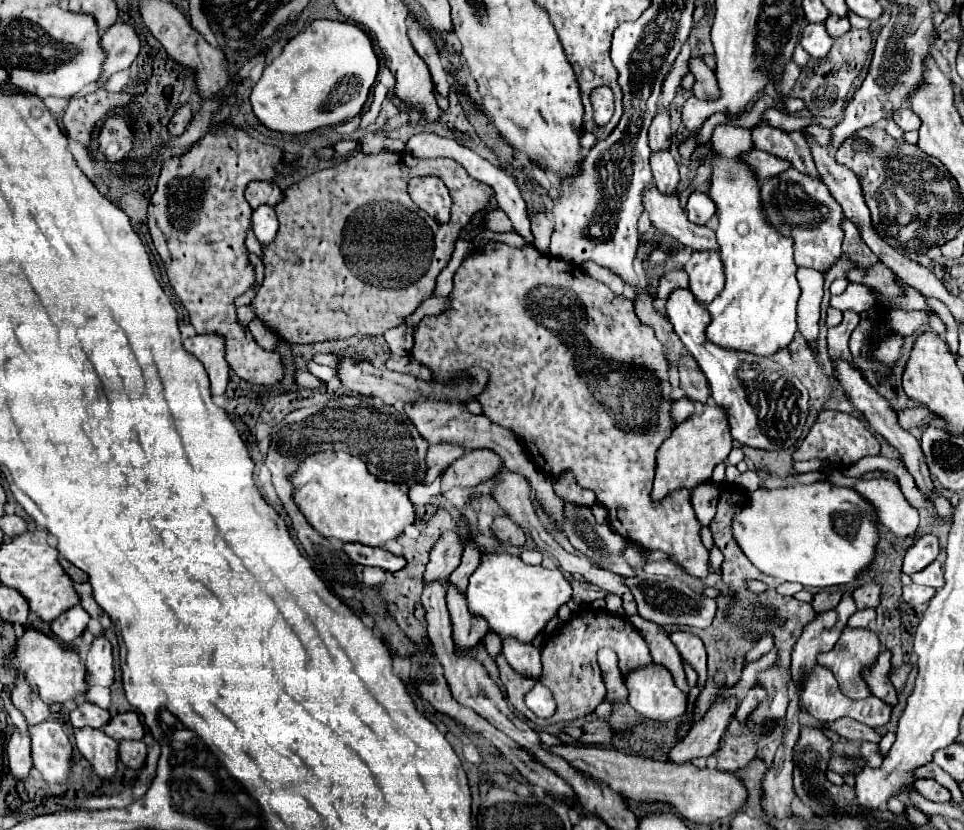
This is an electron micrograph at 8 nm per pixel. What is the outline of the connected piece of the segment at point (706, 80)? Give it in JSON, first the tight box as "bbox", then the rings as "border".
{"bbox":[688,57,716,99],"border":[[[690,57],[688,59],[688,71],[696,77],[696,83],[694,83],[692,91],[698,97],[714,99],[714,95],[716,95],[716,77],[714,77],[714,71],[700,57]]]}

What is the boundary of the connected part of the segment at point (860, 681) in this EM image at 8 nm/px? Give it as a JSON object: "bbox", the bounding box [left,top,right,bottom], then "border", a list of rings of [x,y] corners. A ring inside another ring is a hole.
{"bbox":[818,627,880,699],"border":[[[844,627],[838,643],[834,645],[832,651],[828,653],[820,653],[818,655],[818,665],[830,669],[834,673],[834,677],[840,683],[840,689],[844,691],[844,695],[848,695],[850,699],[866,699],[872,695],[868,683],[862,677],[862,669],[864,667],[874,667],[880,655],[880,637],[864,627]]]}

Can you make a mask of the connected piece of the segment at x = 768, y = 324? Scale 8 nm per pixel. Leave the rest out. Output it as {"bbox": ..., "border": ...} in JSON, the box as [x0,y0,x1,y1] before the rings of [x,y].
{"bbox":[684,125,800,357],"border":[[[718,125],[710,143],[716,157],[712,159],[712,187],[708,195],[720,211],[720,225],[716,229],[720,255],[716,251],[692,253],[684,271],[690,277],[690,291],[700,305],[708,305],[722,291],[708,305],[712,321],[706,327],[706,339],[722,349],[770,357],[786,347],[796,333],[800,285],[796,281],[798,267],[792,257],[792,239],[780,237],[778,231],[772,231],[772,227],[764,223],[764,215],[760,215],[758,181],[748,165],[738,161],[740,153],[752,149],[750,129]]]}

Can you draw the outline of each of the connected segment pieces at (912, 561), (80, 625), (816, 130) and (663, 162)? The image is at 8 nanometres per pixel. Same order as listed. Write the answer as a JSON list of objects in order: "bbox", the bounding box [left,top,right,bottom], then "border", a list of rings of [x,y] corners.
[{"bbox":[902,535,940,575],"border":[[[924,535],[916,541],[916,545],[912,545],[908,551],[906,551],[906,557],[904,557],[904,567],[902,571],[906,575],[912,575],[912,573],[918,573],[922,571],[924,567],[928,567],[936,557],[938,557],[940,549],[938,549],[938,539],[934,535]]]},{"bbox":[50,605,90,643],"border":[[[74,605],[68,611],[64,611],[58,619],[54,619],[54,623],[50,623],[50,629],[60,641],[72,643],[88,627],[88,621],[90,617],[86,615],[86,611],[80,605]]]},{"bbox":[802,125,830,146],"border":[[[808,125],[802,129],[804,137],[810,137],[812,141],[816,141],[821,146],[828,146],[830,144],[830,129],[818,127],[818,125]]]},{"bbox":[650,151,680,195],"border":[[[654,151],[650,157],[650,165],[652,165],[656,189],[666,195],[676,193],[680,177],[678,177],[678,165],[674,157],[668,151]]]}]

